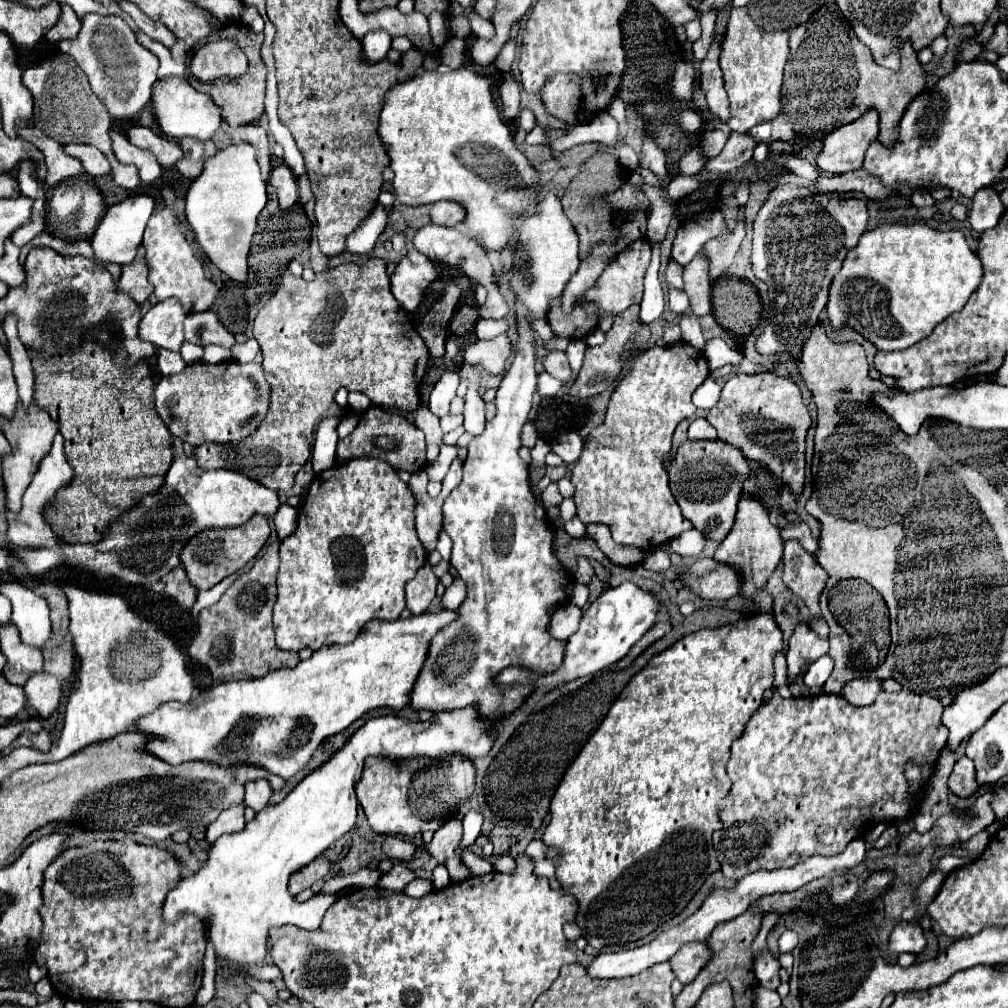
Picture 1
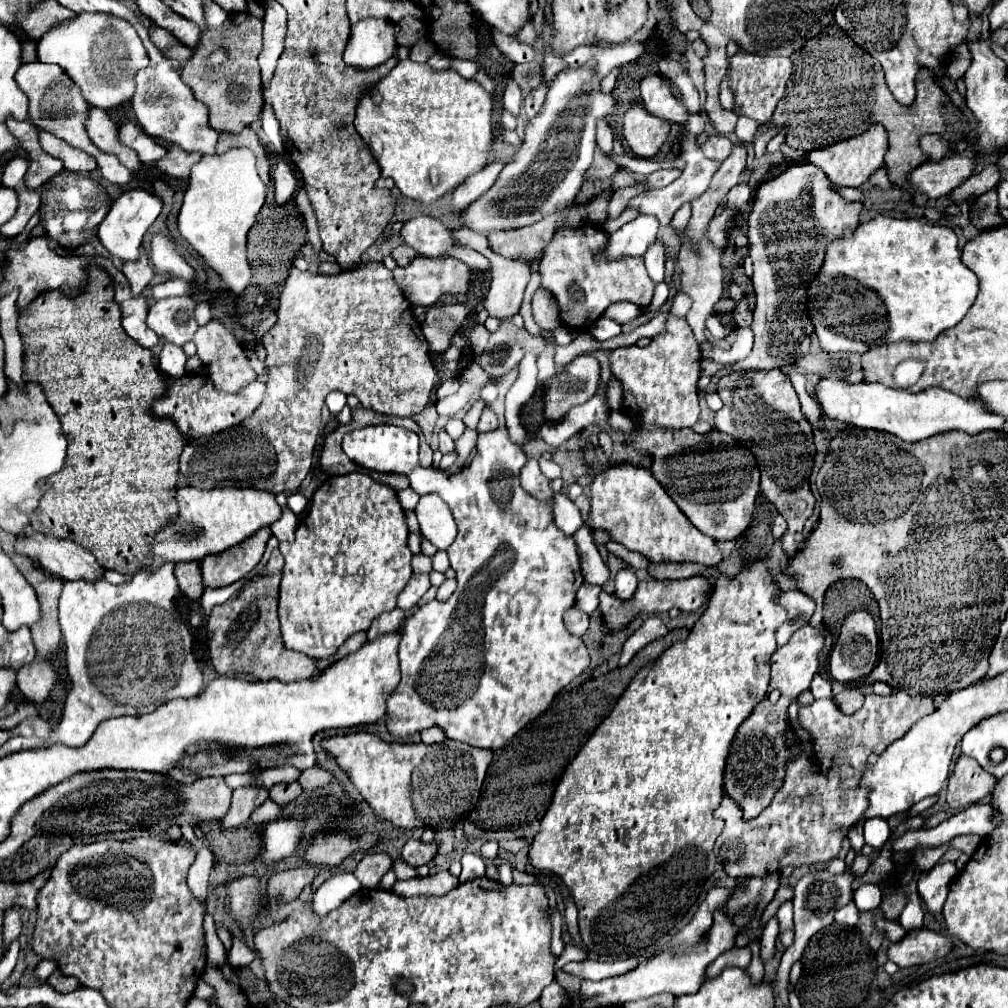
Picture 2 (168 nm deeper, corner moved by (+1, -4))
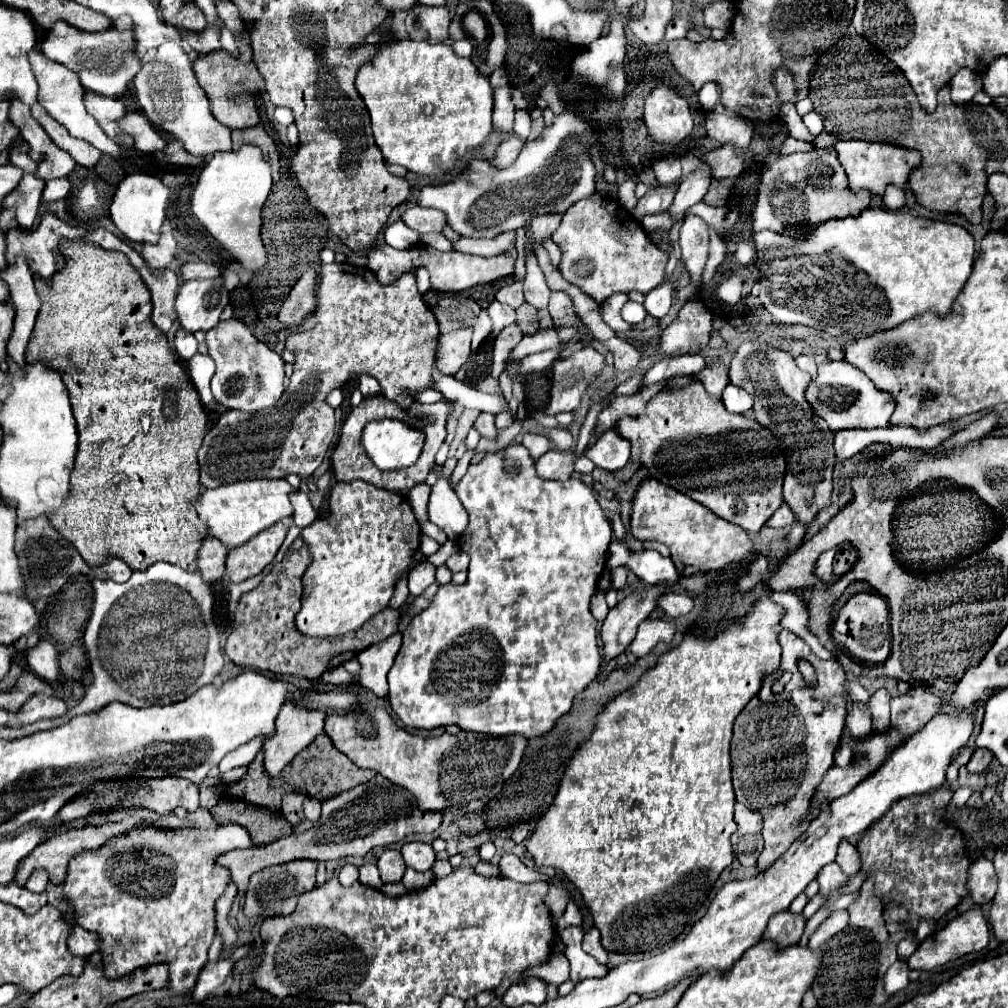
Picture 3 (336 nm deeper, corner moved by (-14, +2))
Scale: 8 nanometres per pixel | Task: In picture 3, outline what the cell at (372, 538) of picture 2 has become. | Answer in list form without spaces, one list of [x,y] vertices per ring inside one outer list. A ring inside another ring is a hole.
[[[351,480],[337,482],[331,488],[329,512],[317,518],[309,528],[303,528],[301,538],[305,544],[309,544],[311,564],[303,574],[303,598],[295,624],[305,636],[333,638],[359,630],[367,620],[387,608],[399,578],[415,564],[413,556],[419,550],[421,526],[415,520],[413,508],[405,496],[377,488],[363,480]]]

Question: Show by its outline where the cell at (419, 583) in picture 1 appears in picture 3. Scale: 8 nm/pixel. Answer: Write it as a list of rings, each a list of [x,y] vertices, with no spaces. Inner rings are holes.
[[[421,562],[411,570],[409,576],[409,592],[411,596],[419,596],[427,586],[435,582],[435,566],[431,562]]]

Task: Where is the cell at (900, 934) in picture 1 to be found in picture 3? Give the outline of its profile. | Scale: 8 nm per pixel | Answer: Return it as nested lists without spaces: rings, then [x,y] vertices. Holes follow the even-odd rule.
[[[969,910],[957,918],[953,918],[945,928],[937,930],[935,934],[927,936],[927,940],[923,940],[917,950],[907,958],[907,964],[909,968],[919,968],[919,970],[933,970],[945,962],[951,962],[951,960],[957,960],[959,956],[963,954],[969,954],[969,952],[977,952],[977,950],[983,950],[989,942],[989,926],[987,926],[987,920],[983,918],[981,910]]]

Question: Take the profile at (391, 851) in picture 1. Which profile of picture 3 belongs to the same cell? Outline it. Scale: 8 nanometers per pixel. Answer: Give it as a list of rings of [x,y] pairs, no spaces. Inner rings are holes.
[[[387,848],[379,856],[377,866],[379,866],[379,872],[381,872],[383,882],[401,882],[403,872],[405,872],[405,862],[403,862],[403,856],[401,856],[399,850]]]

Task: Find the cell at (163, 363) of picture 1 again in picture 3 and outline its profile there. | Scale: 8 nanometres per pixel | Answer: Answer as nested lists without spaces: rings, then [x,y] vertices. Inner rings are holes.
[[[177,330],[175,334],[175,352],[179,354],[181,360],[189,360],[197,354],[197,340],[191,332],[187,330]]]

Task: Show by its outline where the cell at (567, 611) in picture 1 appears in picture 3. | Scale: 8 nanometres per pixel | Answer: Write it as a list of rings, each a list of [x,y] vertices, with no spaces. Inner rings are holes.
[[[597,592],[597,594],[591,598],[591,614],[593,614],[599,622],[603,622],[605,616],[607,616],[607,612],[609,612],[609,606],[607,606],[603,594]]]

